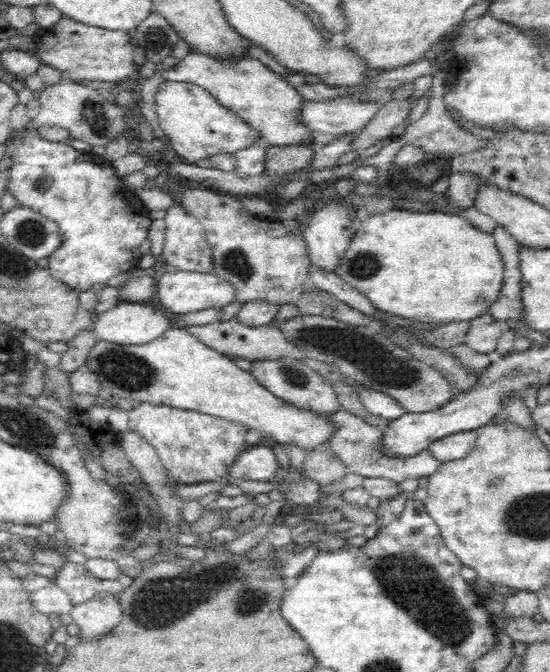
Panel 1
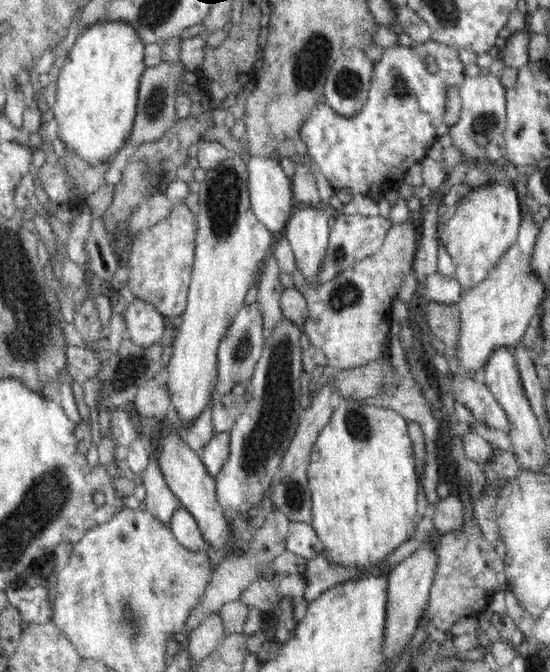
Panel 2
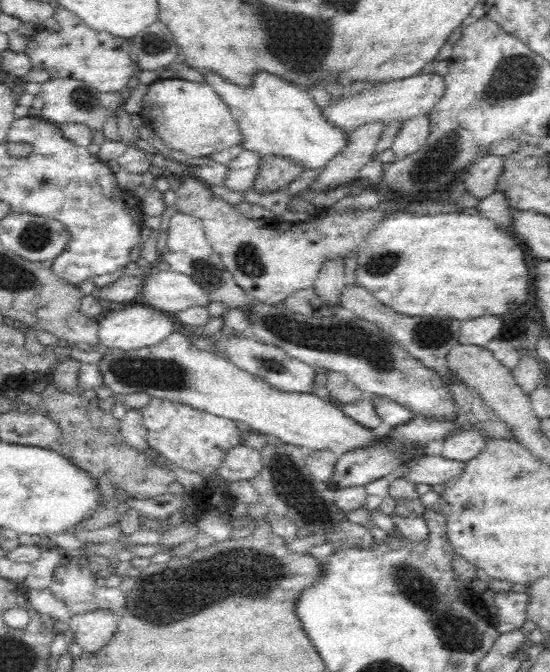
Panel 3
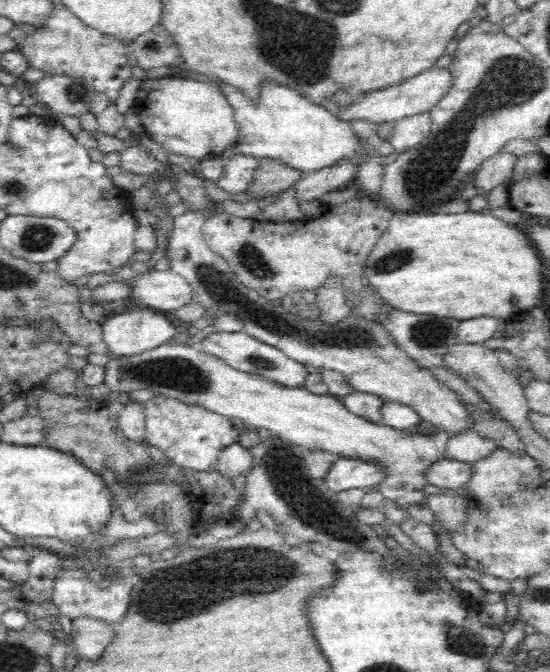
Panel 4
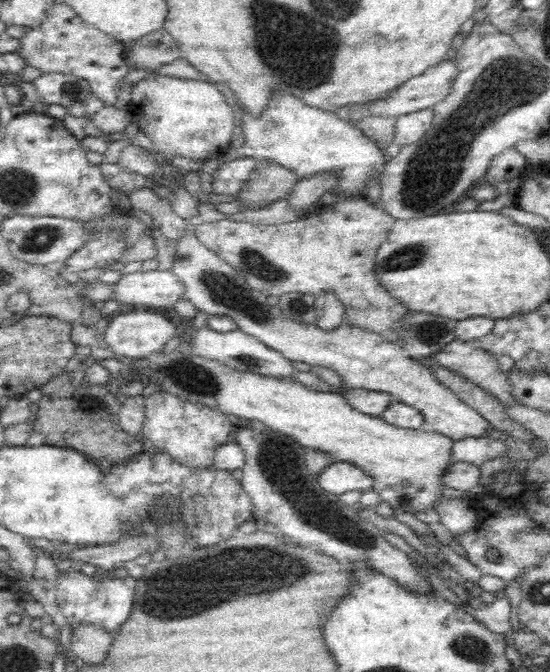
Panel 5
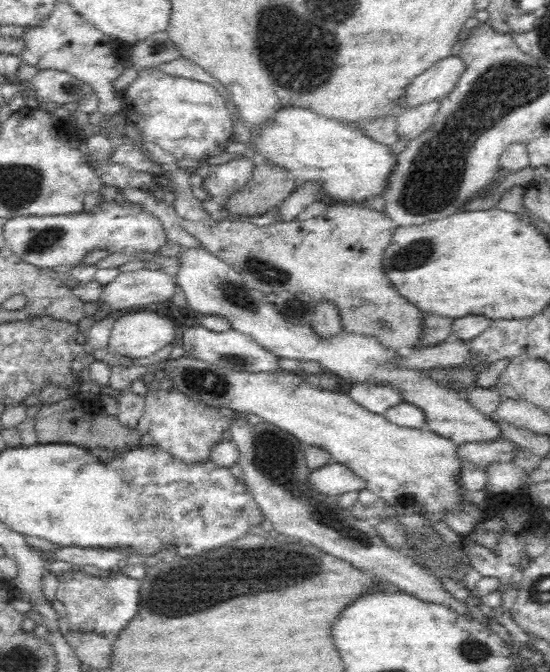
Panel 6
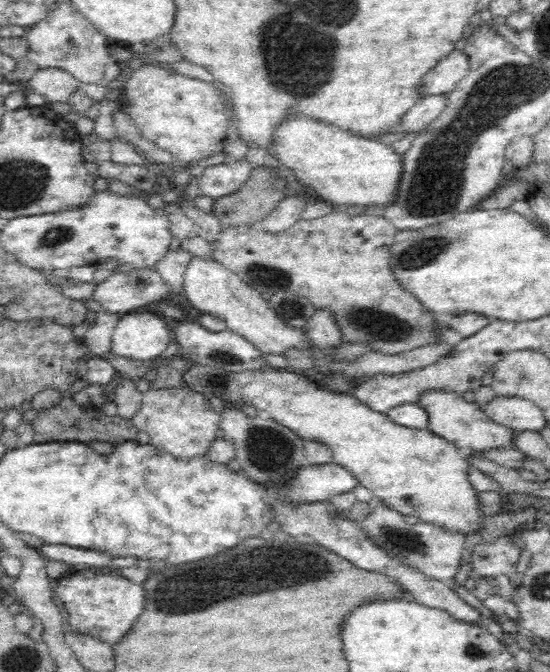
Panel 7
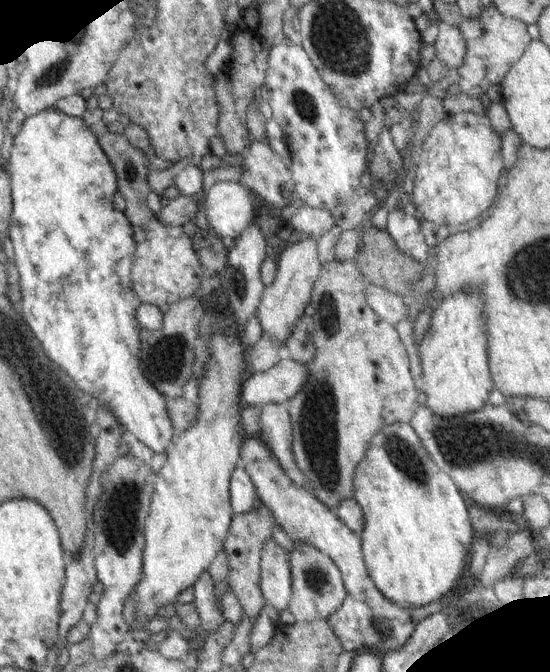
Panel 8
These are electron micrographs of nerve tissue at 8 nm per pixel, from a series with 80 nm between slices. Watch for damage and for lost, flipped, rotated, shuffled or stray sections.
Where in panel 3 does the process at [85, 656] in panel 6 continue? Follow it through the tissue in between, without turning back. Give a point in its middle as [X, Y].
[93, 631]

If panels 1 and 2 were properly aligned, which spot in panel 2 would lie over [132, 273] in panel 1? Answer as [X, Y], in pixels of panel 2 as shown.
[321, 187]

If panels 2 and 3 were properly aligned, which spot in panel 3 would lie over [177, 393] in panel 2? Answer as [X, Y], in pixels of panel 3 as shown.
[320, 440]

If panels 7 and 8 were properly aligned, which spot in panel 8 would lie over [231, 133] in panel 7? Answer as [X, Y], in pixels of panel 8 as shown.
[454, 231]

